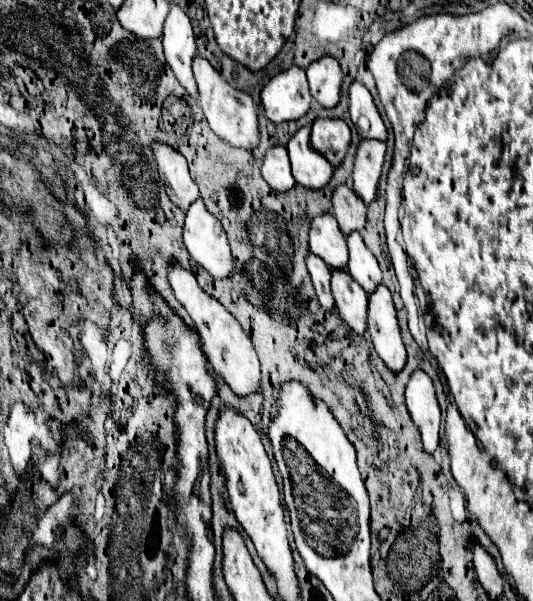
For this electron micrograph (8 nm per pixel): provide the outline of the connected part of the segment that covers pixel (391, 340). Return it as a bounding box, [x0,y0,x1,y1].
[368,285,406,373]

